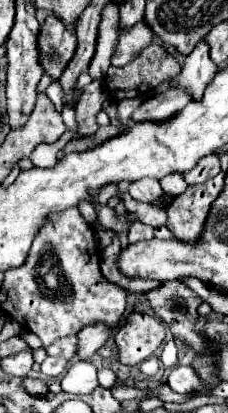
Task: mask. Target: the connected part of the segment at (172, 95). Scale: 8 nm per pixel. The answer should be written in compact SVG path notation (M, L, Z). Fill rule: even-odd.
M171 87L165 93L149 97L141 107L137 107L131 115L133 121L165 121L183 109L189 101L189 93L179 87Z

